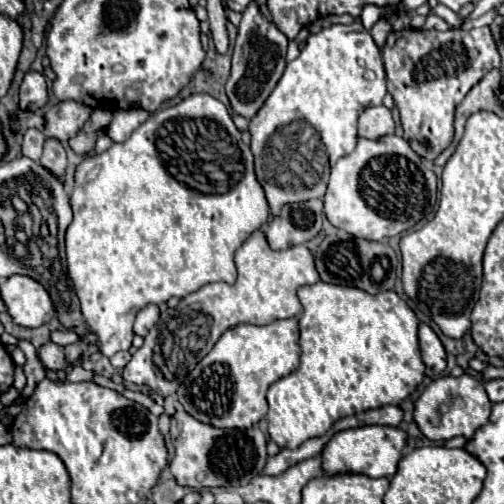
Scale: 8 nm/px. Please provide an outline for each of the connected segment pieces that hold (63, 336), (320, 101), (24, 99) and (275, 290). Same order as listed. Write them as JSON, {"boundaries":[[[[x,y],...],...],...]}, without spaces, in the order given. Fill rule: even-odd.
{"boundaries":[[[[56,330],[56,332],[50,334],[50,340],[60,344],[60,346],[66,346],[66,344],[72,344],[72,342],[80,342],[82,338],[76,332],[70,332],[70,330]]],[[[336,24],[332,28],[324,28],[314,36],[308,36],[308,42],[300,56],[288,62],[280,82],[264,102],[262,110],[258,110],[258,114],[248,122],[256,178],[266,192],[272,216],[278,216],[278,210],[282,210],[284,204],[306,202],[312,198],[322,198],[326,194],[330,164],[340,156],[352,152],[356,146],[356,122],[360,112],[368,106],[382,104],[386,92],[386,72],[382,66],[380,50],[368,32],[356,32]],[[318,134],[326,148],[326,156],[318,152]]],[[[28,72],[20,86],[20,108],[36,112],[46,104],[46,100],[48,100],[48,86],[44,76],[38,72]]],[[[262,230],[252,232],[252,236],[236,250],[238,278],[234,284],[206,284],[200,290],[188,294],[180,300],[174,310],[166,310],[160,322],[148,332],[144,344],[132,354],[132,360],[124,366],[124,382],[136,386],[148,386],[152,392],[158,390],[160,396],[170,396],[178,388],[176,372],[188,360],[178,360],[178,354],[186,350],[196,350],[196,364],[212,350],[216,340],[228,328],[248,322],[248,324],[270,324],[278,318],[292,318],[302,312],[302,304],[296,296],[298,286],[316,284],[318,272],[314,266],[314,254],[304,246],[292,246],[288,250],[270,250],[266,234]]]]}

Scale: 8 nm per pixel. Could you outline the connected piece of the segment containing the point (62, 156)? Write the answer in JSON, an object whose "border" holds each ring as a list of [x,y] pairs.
{"border":[[[46,138],[44,140],[44,152],[40,158],[40,164],[54,172],[56,176],[62,176],[66,170],[66,152],[60,140],[56,138]]]}

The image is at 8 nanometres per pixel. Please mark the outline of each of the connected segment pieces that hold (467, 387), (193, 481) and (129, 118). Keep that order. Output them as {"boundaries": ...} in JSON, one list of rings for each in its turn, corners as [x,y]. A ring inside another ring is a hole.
{"boundaries":[[[[464,374],[460,378],[442,376],[442,378],[434,380],[430,386],[426,386],[422,396],[416,400],[414,418],[426,438],[436,440],[436,442],[446,442],[454,436],[472,438],[474,430],[478,430],[478,426],[484,426],[488,422],[490,410],[492,410],[492,404],[488,400],[488,394],[480,380],[476,380],[468,374]]],[[[176,410],[170,418],[170,440],[174,446],[174,458],[170,472],[180,486],[186,488],[214,488],[214,486],[246,486],[266,466],[266,436],[260,428],[250,430],[220,430],[210,424],[202,424],[184,410]]],[[[116,110],[108,136],[112,142],[124,142],[150,114],[146,110]]]]}

